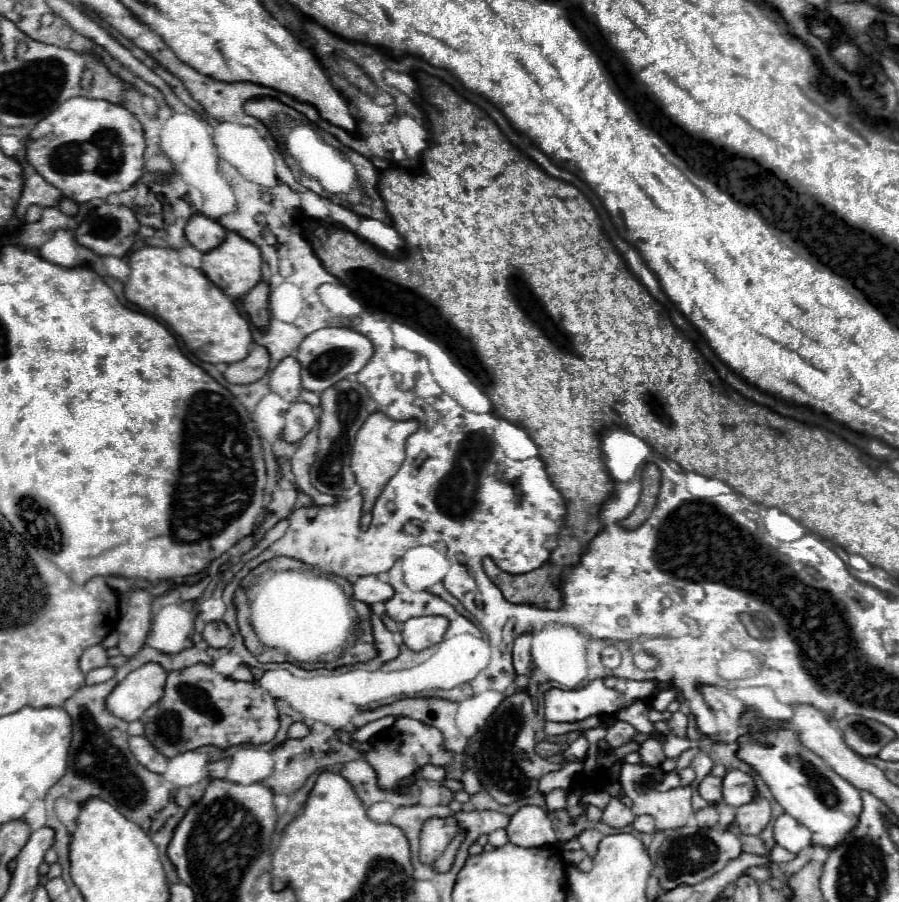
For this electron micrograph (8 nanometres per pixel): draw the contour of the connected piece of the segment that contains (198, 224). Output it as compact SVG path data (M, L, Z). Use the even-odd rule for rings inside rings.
M203 214L193 216L185 226L185 238L189 240L191 246L195 246L203 254L217 248L225 240L225 236L227 236L227 230L219 222Z

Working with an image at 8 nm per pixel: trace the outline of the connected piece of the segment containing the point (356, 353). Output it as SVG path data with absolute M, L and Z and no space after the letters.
M321 328L313 334L309 334L301 346L297 360L301 362L301 382L305 390L311 392L323 392L325 388L331 388L331 384L337 384L339 380L357 374L367 360L371 360L375 348L367 336L351 330L351 328Z

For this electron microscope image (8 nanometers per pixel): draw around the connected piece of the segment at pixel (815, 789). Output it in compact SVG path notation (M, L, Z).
M747 708L743 720L749 732L737 738L737 758L753 768L769 786L773 798L783 810L813 832L815 846L833 848L855 826L861 812L861 792L831 770L821 756L815 756L799 740L799 732L781 720L767 720L753 708Z

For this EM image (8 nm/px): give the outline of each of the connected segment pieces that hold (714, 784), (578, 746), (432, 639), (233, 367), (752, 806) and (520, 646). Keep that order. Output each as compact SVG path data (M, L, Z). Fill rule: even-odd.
M705 776L699 782L699 794L707 802L721 802L721 778L715 776Z
M579 736L565 752L563 752L563 758L565 760L583 760L587 754L587 738L585 736Z
M419 616L409 618L403 622L403 644L413 650L421 652L433 644L439 644L443 640L443 634L447 630L447 618L443 616Z
M253 346L251 352L247 354L247 358L243 358L241 362L229 364L223 376L231 384L251 384L251 382L259 380L261 376L265 376L267 370L269 370L267 350L261 346Z
M765 798L737 808L735 822L743 834L759 834L771 820L771 806Z
M525 632L513 642L513 668L517 676L523 676L531 670L531 638L531 632Z

